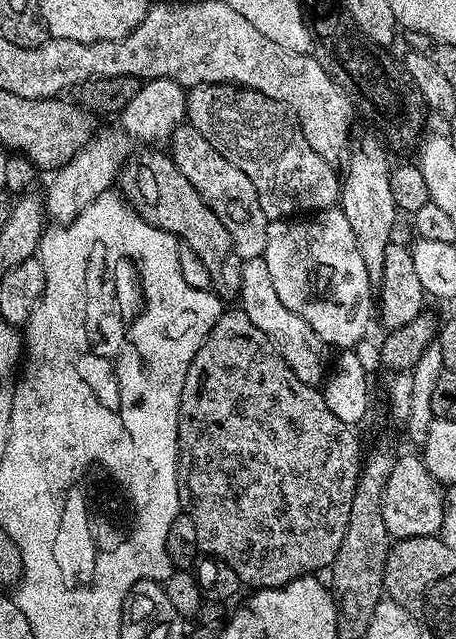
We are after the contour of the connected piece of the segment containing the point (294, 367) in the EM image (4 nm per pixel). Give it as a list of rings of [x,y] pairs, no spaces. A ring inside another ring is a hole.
[[[265,256],[243,260],[238,301],[248,319],[252,319],[252,323],[256,323],[260,331],[264,331],[272,347],[276,347],[284,363],[288,363],[292,375],[296,375],[296,379],[300,379],[300,383],[305,385],[321,386],[328,373],[328,347],[322,342],[320,335],[316,335],[316,331],[312,331],[312,327],[308,327],[308,323],[304,323],[304,319],[296,315],[296,311],[288,311],[288,307],[284,307],[280,295],[276,295],[276,286],[272,284],[272,275],[268,272]]]

